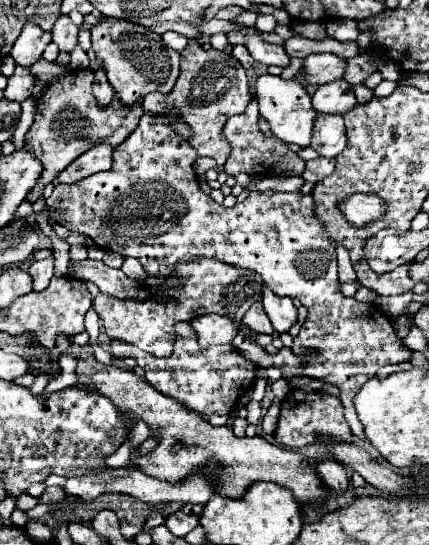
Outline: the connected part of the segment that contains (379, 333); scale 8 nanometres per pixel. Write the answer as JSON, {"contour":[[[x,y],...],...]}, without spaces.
{"contour":[[[144,113],[142,119],[140,119],[140,125],[134,129],[134,133],[132,133],[122,145],[118,145],[118,147],[114,149],[114,165],[112,165],[110,171],[90,175],[90,177],[80,179],[78,183],[72,183],[72,185],[58,183],[58,185],[54,187],[54,191],[52,191],[52,195],[46,199],[46,205],[64,211],[62,215],[52,215],[54,221],[60,221],[62,225],[68,225],[70,231],[78,231],[78,233],[82,233],[82,235],[92,237],[94,243],[96,243],[98,247],[106,249],[106,251],[120,251],[120,249],[122,249],[122,255],[124,255],[124,257],[136,257],[136,259],[142,263],[144,271],[150,273],[152,277],[162,279],[162,277],[172,275],[172,273],[174,273],[174,267],[178,265],[178,261],[218,259],[218,261],[224,261],[224,263],[230,263],[230,265],[236,265],[236,267],[244,267],[244,269],[254,269],[254,271],[258,271],[258,273],[262,275],[264,283],[266,283],[276,295],[286,295],[286,297],[296,297],[296,299],[300,299],[300,303],[308,309],[308,317],[306,317],[306,321],[304,321],[304,325],[302,325],[298,337],[294,339],[292,347],[294,347],[294,351],[308,351],[314,349],[314,351],[318,353],[316,357],[312,357],[312,359],[306,361],[306,367],[314,367],[314,370],[306,370],[306,375],[308,375],[308,377],[324,379],[324,381],[328,381],[328,383],[340,387],[340,391],[342,391],[340,401],[342,401],[342,405],[344,405],[344,417],[346,417],[346,421],[348,421],[348,425],[350,425],[354,437],[366,439],[364,427],[362,427],[362,423],[358,421],[356,411],[354,411],[354,397],[356,397],[356,393],[360,391],[360,387],[362,387],[366,381],[370,381],[382,365],[408,361],[408,359],[410,359],[410,349],[408,349],[408,347],[402,343],[402,339],[396,335],[390,317],[386,317],[382,311],[378,311],[378,309],[376,309],[374,305],[370,305],[370,303],[362,303],[362,301],[356,301],[354,297],[342,295],[342,291],[340,291],[340,285],[342,285],[342,283],[340,283],[340,279],[338,279],[338,265],[336,265],[336,259],[334,259],[334,245],[332,245],[332,239],[328,237],[326,227],[324,227],[324,225],[320,223],[320,219],[316,217],[316,207],[314,207],[312,195],[302,195],[300,191],[294,191],[294,193],[276,193],[276,191],[264,191],[264,193],[260,193],[260,191],[252,191],[252,193],[248,195],[246,201],[236,203],[234,207],[224,207],[224,205],[216,203],[210,195],[206,195],[206,193],[200,191],[198,181],[196,181],[196,177],[194,177],[194,169],[192,169],[192,165],[190,165],[190,163],[196,161],[196,157],[198,157],[198,155],[196,155],[196,151],[194,151],[194,147],[192,147],[190,143],[182,143],[182,139],[178,139],[178,135],[174,135],[174,131],[170,131],[170,127],[166,127],[166,123],[158,123],[158,119],[154,119],[152,113]]]}

